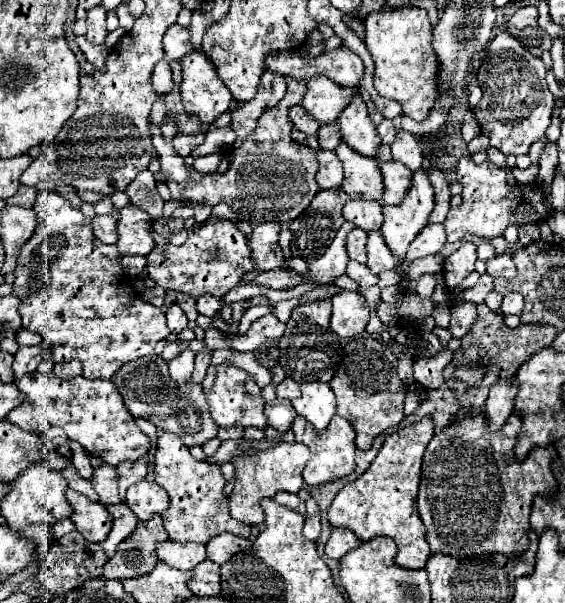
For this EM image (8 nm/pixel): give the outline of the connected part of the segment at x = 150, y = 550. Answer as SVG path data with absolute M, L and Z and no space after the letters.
M158 514L148 522L138 522L138 528L116 548L116 554L104 566L102 576L126 580L152 572L158 562L154 552L156 544L164 540L168 540L168 534Z

